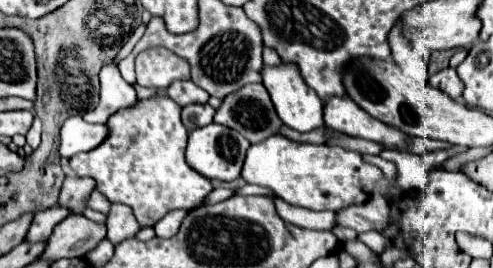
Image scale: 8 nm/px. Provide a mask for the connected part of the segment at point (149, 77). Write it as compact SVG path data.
M152 47L136 57L138 85L166 89L178 79L190 79L190 63L176 53L164 47Z

